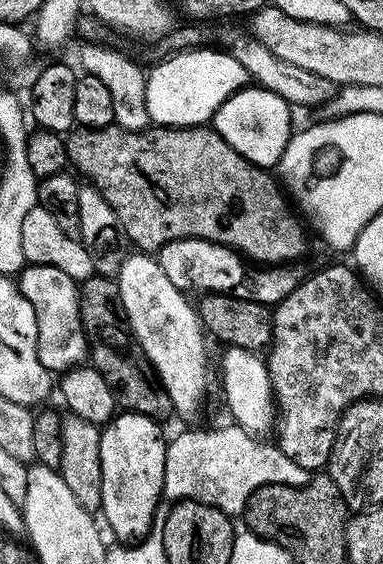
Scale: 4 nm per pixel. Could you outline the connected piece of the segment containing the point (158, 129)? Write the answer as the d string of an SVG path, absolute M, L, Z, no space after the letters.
M115 125L77 126L67 136L66 142L68 162L73 168L76 166L75 174L85 175L88 178L85 180L97 187L102 197L106 197L106 205L110 205L116 214L119 230L124 230L125 237L136 246L133 248L141 252L159 252L161 247L175 239L208 239L211 243L231 248L241 256L244 254L256 265L288 265L296 261L292 259L302 258L308 247L305 228L286 202L277 176L239 155L211 126L153 126L142 131Z

